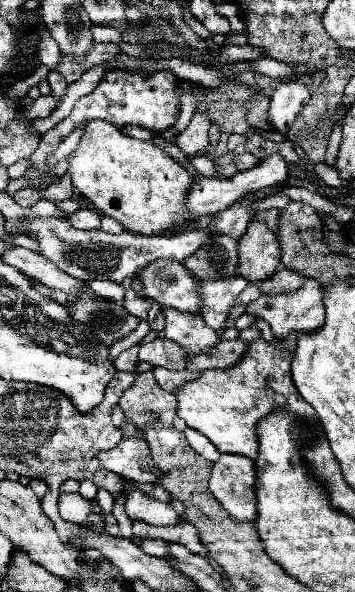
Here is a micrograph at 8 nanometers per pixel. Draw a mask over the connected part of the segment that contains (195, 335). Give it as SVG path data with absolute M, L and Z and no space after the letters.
M162 307L162 313L166 317L164 337L182 345L186 353L206 353L218 343L218 333L212 331L200 315L188 315L170 307Z

